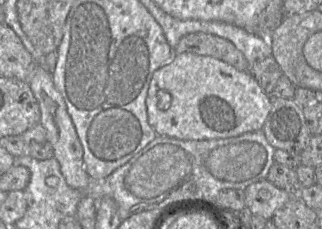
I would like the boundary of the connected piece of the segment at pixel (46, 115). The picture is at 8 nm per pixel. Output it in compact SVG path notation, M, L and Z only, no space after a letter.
M35 62L32 77L29 80L29 86L40 108L40 124L46 130L47 141L53 147L54 157L60 165L60 171L64 176L66 183L73 189L84 191L91 178L84 168L83 147L78 138L72 119L68 114L65 101L54 85L52 74L45 66L40 66Z

